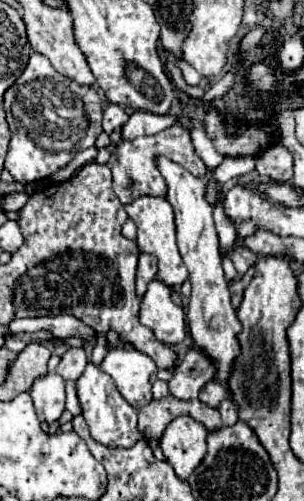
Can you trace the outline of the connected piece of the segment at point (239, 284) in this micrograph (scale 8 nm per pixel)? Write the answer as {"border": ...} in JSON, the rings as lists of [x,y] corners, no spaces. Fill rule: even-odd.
{"border":[[[242,278],[242,280],[236,280],[236,282],[230,284],[230,294],[232,294],[232,306],[234,308],[238,308],[240,302],[242,302],[242,292],[246,288],[246,282],[248,282],[248,278]]]}

